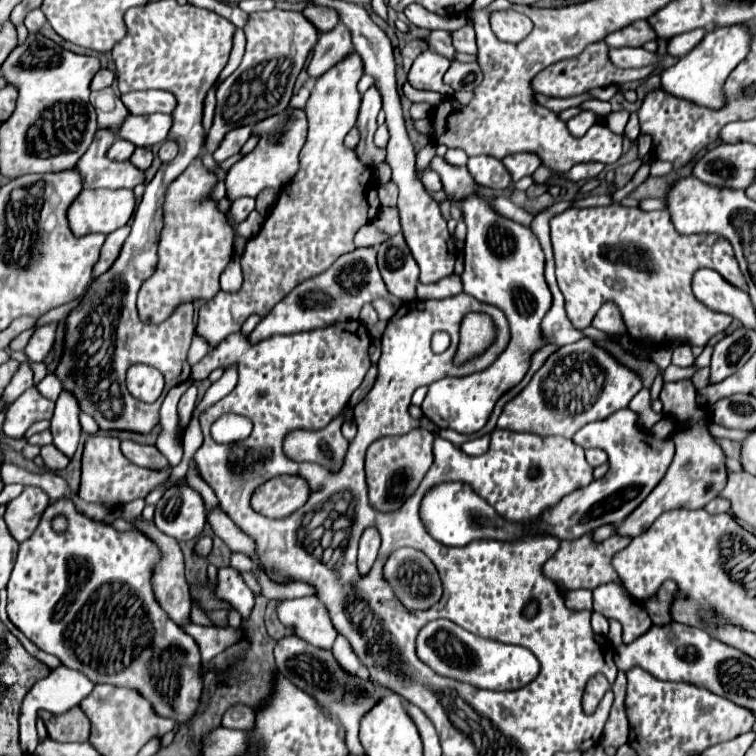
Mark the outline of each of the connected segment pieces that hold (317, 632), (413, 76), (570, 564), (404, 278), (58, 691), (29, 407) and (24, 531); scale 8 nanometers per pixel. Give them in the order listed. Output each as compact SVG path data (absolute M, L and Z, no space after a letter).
M317 597L281 601L277 613L279 613L279 621L285 627L293 629L293 633L303 641L327 651L333 647L337 639L337 631L333 629L329 615L321 605L321 601L317 601Z
M427 49L411 65L409 83L415 89L429 89L429 91L443 93L445 97L451 97L453 89L443 83L443 75L449 69L449 65L451 65L449 59L445 59L443 55Z
M585 533L583 537L575 541L561 541L559 551L543 565L543 575L553 581L561 581L569 591L571 589L595 589L603 583L619 583L619 587L623 587L617 573L609 565L609 561L613 553L621 551L629 541L631 541L629 537L623 537L617 533L613 533L605 541L593 541L593 533Z
M397 233L379 245L377 263L391 295L401 301L417 297L415 287L419 283L419 267L415 265L403 233Z
M65 665L53 669L43 681L33 685L33 691L27 693L21 707L21 717L33 721L39 709L51 713L67 713L71 707L79 705L91 691L93 683L79 671Z
M35 387L27 389L11 409L5 413L5 423L3 423L3 433L7 437L21 439L23 433L35 423L43 419L51 419L55 403L45 399Z
M31 485L25 487L19 497L15 497L7 503L3 519L5 519L11 535L19 543L33 535L47 505L49 505L47 493L43 489L31 487Z

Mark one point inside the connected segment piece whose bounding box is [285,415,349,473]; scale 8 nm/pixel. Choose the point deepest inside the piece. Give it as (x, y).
(327, 447)

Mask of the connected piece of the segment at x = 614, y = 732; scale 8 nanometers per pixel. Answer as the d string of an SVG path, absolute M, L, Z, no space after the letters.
M619 673L615 683L611 685L611 691L615 693L615 701L613 701L609 719L603 729L603 737L601 737L603 747L621 747L627 743L629 721L625 713L625 685L627 685L625 673Z

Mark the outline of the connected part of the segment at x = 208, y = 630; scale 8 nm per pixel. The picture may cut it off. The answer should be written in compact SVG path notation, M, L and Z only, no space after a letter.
M189 623L189 625L181 625L181 629L197 641L201 651L201 663L211 661L217 653L223 652L242 638L241 629L233 627L217 627L217 625L205 627L205 625Z

